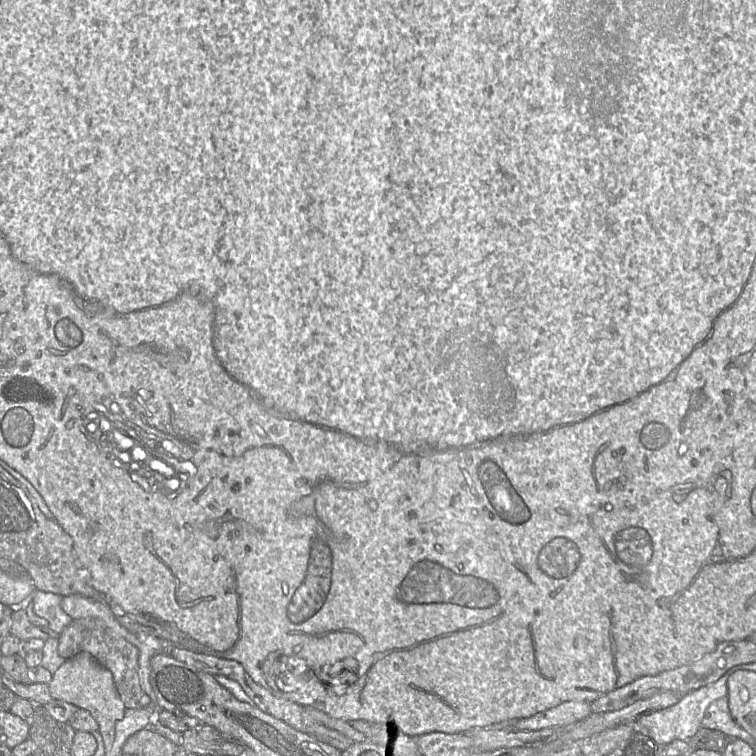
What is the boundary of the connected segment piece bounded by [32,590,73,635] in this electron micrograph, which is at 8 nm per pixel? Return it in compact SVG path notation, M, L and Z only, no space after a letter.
M41 590L32 594L34 612L48 621L48 627L58 635L70 625L73 619L64 612L61 606L61 595Z

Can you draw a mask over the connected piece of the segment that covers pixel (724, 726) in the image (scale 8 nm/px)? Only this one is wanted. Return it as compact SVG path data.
M722 697L708 706L701 720L701 726L720 731L729 738L739 738L751 746L754 745L753 737L732 719L727 697Z

